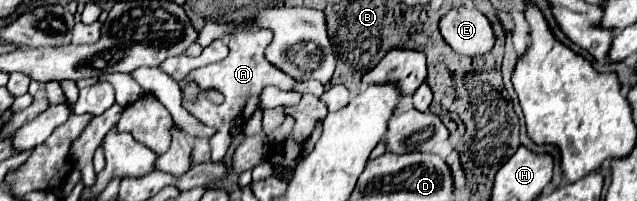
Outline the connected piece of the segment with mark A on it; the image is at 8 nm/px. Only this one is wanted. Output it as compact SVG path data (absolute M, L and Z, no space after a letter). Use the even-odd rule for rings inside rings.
M259 29L259 31L235 31L229 35L229 55L223 61L199 67L195 71L191 71L185 81L195 79L201 87L199 99L195 105L189 105L183 101L183 107L189 109L189 113L193 113L199 121L203 121L205 125L211 125L215 129L215 133L209 137L211 143L211 159L219 161L225 157L227 149L229 149L229 131L233 127L241 127L245 125L245 121L257 111L261 109L261 93L265 87L275 85L279 89L293 89L297 85L297 81L287 75L285 71L281 71L279 67L275 67L273 63L269 63L265 59L265 49L271 45L273 41L273 31L271 29ZM207 87L215 87L219 89L225 99L221 105L209 103L207 97L203 97L203 91Z

